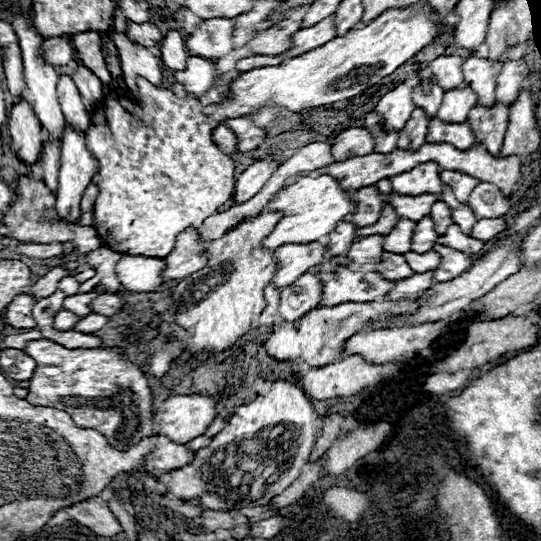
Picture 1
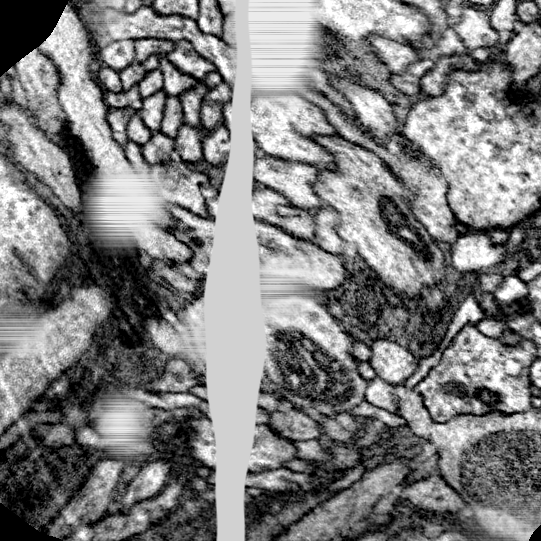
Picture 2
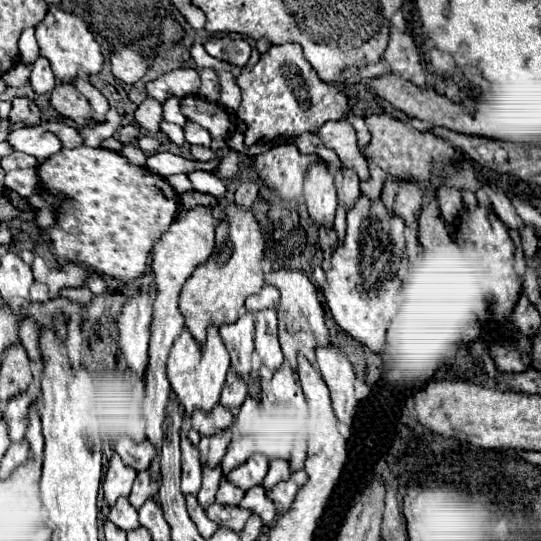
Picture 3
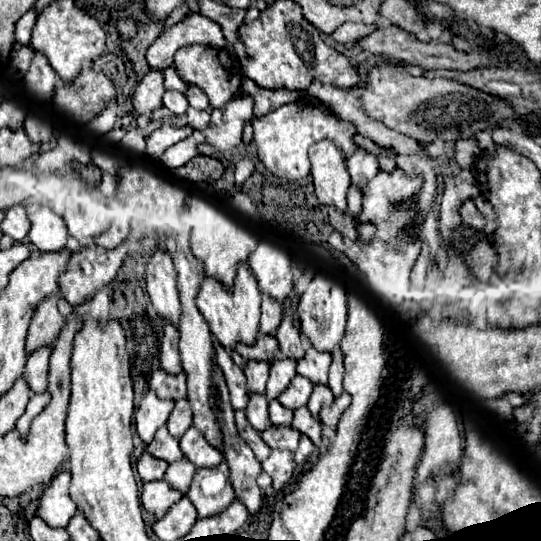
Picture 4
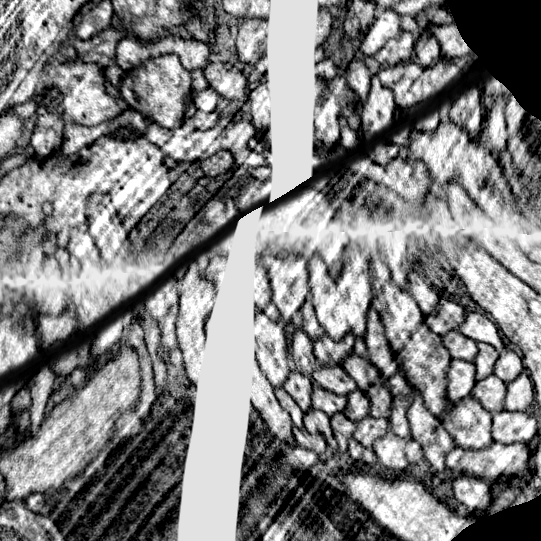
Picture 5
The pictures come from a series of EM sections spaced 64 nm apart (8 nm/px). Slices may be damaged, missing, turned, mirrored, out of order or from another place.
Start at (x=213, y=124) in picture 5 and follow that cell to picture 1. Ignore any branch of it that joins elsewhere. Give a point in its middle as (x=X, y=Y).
(x=108, y=302)

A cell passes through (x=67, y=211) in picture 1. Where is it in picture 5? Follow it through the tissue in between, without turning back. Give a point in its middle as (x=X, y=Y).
(x=387, y=25)

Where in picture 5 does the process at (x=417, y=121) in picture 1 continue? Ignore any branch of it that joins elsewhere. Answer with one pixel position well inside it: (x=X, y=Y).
(x=462, y=347)

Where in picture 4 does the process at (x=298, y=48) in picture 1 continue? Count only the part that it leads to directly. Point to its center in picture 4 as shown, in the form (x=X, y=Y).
(x=36, y=368)

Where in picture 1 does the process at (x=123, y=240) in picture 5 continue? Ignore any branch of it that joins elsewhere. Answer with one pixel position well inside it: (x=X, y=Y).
(x=183, y=418)

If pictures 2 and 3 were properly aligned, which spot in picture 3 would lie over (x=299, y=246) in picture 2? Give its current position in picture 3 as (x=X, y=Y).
(x=289, y=314)

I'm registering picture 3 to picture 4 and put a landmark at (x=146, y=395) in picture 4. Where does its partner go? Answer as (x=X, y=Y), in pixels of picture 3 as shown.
(x=109, y=463)

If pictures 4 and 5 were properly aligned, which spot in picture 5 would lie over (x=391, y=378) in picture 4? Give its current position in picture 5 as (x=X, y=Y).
(x=262, y=439)

